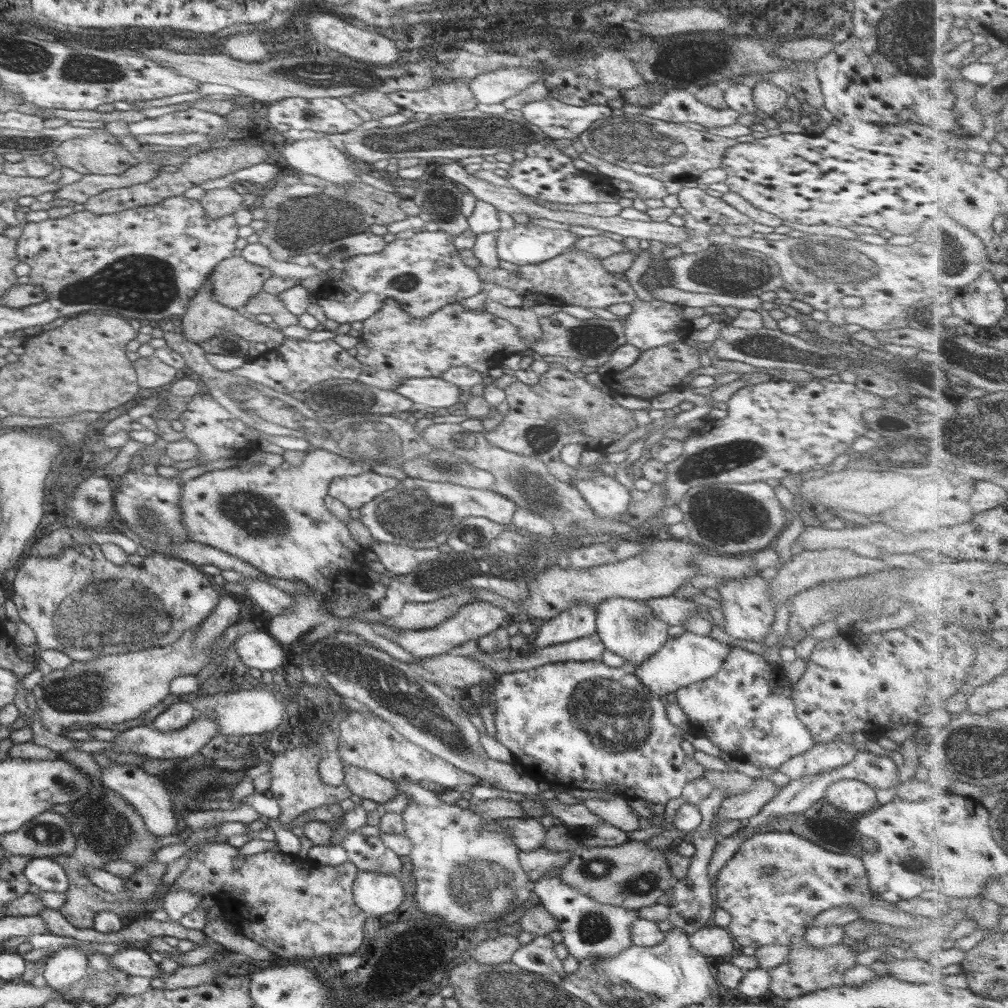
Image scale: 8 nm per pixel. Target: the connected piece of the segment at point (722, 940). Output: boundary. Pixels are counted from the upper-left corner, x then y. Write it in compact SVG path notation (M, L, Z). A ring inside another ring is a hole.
M706 925L688 934L689 944L699 954L705 956L725 956L733 954L733 941L726 929Z

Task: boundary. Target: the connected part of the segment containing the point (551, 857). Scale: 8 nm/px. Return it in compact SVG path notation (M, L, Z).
M545 847L535 850L517 850L517 852L522 872L531 884L552 869L563 867L570 860L567 851L547 851Z

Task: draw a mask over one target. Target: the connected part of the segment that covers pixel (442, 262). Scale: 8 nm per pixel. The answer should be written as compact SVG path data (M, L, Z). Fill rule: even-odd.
M420 230L418 233L415 233L412 238L409 238L409 240L393 240L392 242L389 242L389 244L386 244L385 248L383 248L383 250L381 250L379 253L353 256L348 260L345 260L342 264L338 265L342 270L342 276L340 276L340 278L333 278L329 284L325 282L325 286L321 288L320 292L317 292L316 304L323 309L327 319L335 321L339 324L350 324L352 322L362 322L369 316L375 315L375 312L378 312L384 306L385 301L387 300L394 301L399 306L399 309L401 309L402 312L405 312L411 319L423 319L424 317L429 317L433 312L440 310L443 308L443 306L447 306L447 304L459 303L464 299L476 296L482 289L481 281L478 278L475 270L471 270L462 264L457 250L455 250L453 246L453 241L453 237L440 231L427 232Z

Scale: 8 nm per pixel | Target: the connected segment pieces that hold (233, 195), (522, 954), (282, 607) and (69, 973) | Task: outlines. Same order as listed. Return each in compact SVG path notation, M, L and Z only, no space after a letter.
M233 187L215 188L205 191L198 201L207 218L217 220L219 216L231 215L240 208L242 192Z
M549 936L534 937L513 952L510 962L527 972L551 974L551 976L559 972L561 975L563 973L561 960L555 955L553 944Z
M221 570L219 574L226 583L238 582L241 584L245 588L246 595L256 604L256 610L266 611L270 617L281 615L287 609L293 607L293 596L291 594L287 594L265 581L249 579L232 570Z
M61 948L52 952L51 956L43 963L43 978L51 986L59 999L71 1003L71 984L83 978L89 972L89 965L85 954L77 948Z

